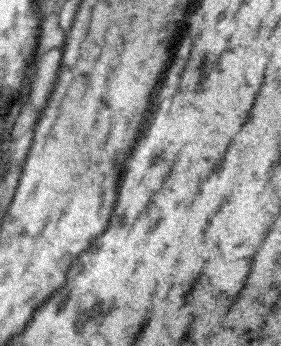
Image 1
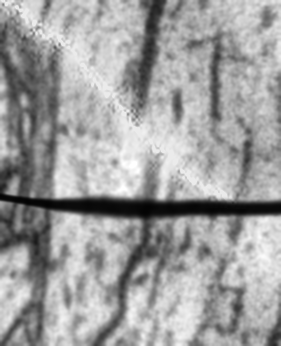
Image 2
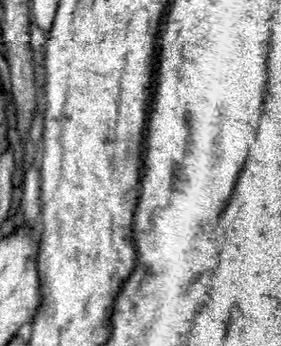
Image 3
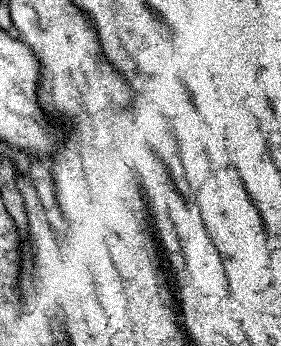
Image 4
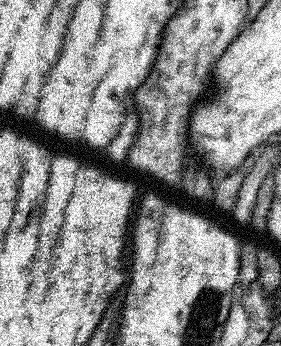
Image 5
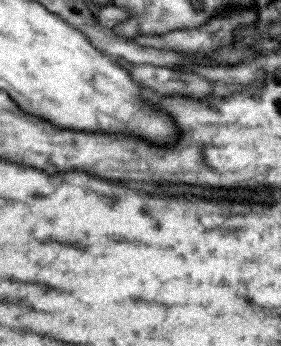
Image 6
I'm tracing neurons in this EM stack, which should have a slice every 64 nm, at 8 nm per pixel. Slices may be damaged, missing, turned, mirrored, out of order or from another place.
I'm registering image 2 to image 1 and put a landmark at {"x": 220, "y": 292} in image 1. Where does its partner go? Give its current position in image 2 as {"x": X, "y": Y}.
{"x": 272, "y": 279}

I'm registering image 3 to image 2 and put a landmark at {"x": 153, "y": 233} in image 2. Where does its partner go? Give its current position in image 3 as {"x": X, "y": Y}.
{"x": 144, "y": 258}

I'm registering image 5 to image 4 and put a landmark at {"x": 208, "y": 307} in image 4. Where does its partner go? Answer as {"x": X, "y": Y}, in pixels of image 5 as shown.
{"x": 100, "y": 270}

